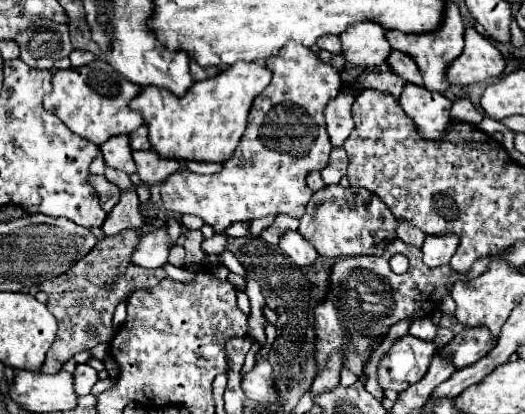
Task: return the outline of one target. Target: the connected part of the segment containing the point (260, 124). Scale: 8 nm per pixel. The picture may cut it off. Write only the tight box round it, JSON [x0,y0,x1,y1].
[160,42,342,232]

